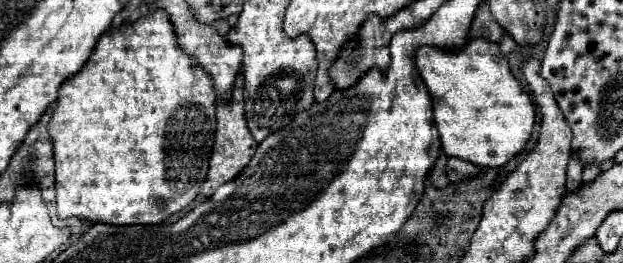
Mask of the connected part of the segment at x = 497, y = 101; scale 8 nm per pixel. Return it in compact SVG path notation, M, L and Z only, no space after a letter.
M476 38L458 52L438 52L430 46L422 46L416 52L416 66L432 94L434 122L440 132L442 150L450 158L460 158L482 168L502 168L510 158L518 156L526 148L536 122L536 110L528 92L524 92L522 84L510 72L510 64L502 56L498 44Z

